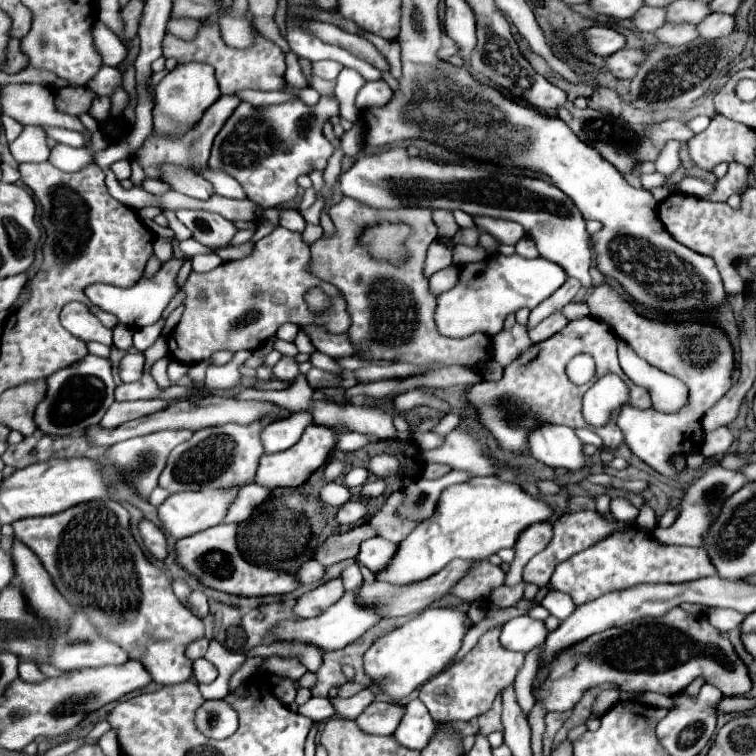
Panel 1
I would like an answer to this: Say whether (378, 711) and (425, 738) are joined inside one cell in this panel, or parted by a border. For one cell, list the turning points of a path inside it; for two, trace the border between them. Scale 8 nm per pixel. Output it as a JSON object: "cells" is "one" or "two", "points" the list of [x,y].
{"cells":"two","points":[[394,735],[394,733],[397,731],[397,728],[399,727],[399,724],[401,723],[401,720],[405,717],[405,703]]}

